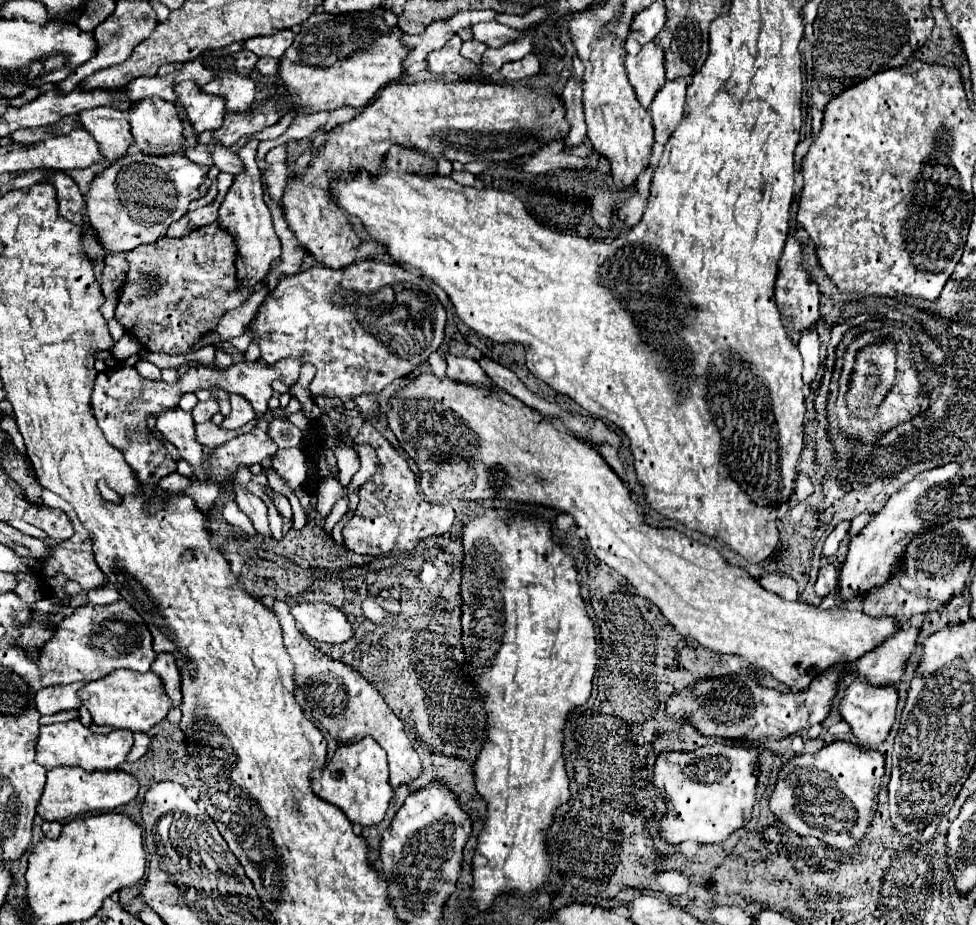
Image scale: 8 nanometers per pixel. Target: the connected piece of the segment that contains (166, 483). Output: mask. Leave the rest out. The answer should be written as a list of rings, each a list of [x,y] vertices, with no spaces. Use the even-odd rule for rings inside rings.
[[[173,472],[173,474],[165,476],[165,478],[161,478],[159,486],[165,488],[167,492],[181,492],[181,490],[187,490],[191,486],[191,478],[185,478],[179,472]]]

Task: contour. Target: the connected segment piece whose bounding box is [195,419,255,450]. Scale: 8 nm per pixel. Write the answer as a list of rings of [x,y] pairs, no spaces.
[[[255,419],[248,422],[245,426],[234,430],[225,430],[225,428],[221,428],[221,426],[215,426],[213,422],[195,424],[195,436],[197,436],[197,442],[199,442],[199,444],[203,444],[203,446],[209,448],[209,450],[215,450],[215,448],[219,448],[221,444],[225,444],[227,440],[231,440],[239,436],[239,434],[252,430],[253,426],[255,426]]]

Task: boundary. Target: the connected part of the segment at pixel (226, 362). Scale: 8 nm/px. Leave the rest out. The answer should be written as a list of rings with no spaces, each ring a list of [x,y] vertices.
[[[221,348],[216,349],[215,360],[216,360],[216,363],[215,363],[215,365],[213,365],[215,367],[211,367],[211,368],[213,368],[213,369],[216,368],[217,370],[225,370],[233,364],[231,356],[228,355]]]

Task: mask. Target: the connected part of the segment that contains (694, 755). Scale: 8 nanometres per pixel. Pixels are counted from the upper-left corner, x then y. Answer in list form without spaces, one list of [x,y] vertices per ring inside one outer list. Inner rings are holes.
[[[713,744],[693,752],[661,752],[653,770],[653,786],[667,806],[665,816],[659,820],[659,836],[667,844],[681,844],[685,840],[697,844],[723,842],[751,818],[757,772],[755,750],[747,748]]]

